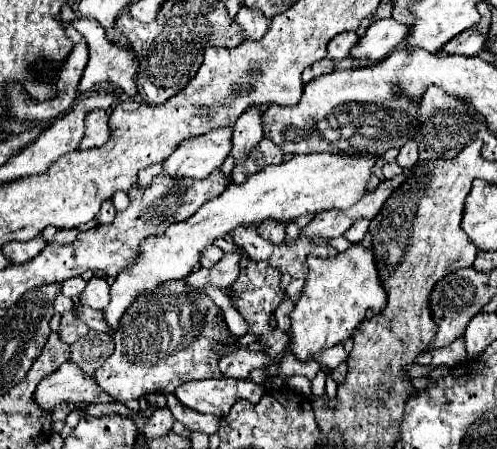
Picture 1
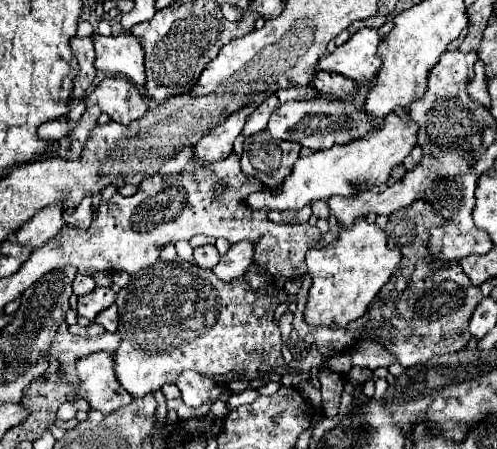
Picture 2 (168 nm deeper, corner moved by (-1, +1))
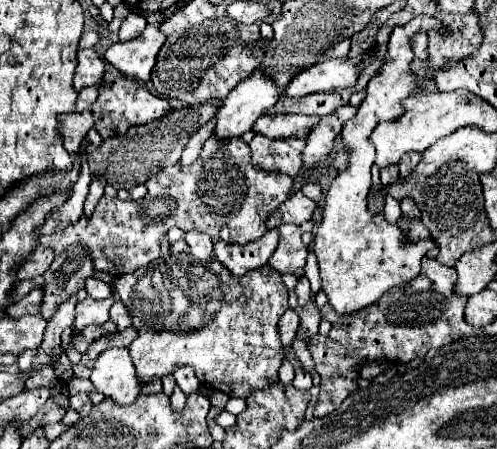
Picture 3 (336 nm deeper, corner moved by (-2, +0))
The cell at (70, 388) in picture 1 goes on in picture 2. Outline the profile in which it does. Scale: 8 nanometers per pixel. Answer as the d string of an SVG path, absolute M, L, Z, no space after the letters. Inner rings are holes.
M98 351L76 361L76 395L86 399L90 409L112 413L132 401L132 395L120 387L114 377L114 353Z

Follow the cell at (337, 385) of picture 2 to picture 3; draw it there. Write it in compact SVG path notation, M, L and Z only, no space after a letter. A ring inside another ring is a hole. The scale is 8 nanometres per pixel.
M423 258L421 272L411 282L389 290L379 298L379 302L359 310L355 314L337 314L331 310L331 304L321 308L321 316L331 322L327 336L315 334L309 340L309 352L315 362L315 370L321 376L321 392L313 416L327 416L337 406L357 390L359 368L365 362L375 360L393 360L393 362L411 362L413 358L423 358L431 348L441 348L463 336L469 336L473 330L465 322L465 304L467 298L455 294L457 272L449 266L441 266L437 260Z

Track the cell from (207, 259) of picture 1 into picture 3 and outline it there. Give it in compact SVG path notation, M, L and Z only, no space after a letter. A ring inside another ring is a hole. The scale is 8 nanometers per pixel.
M197 230L193 232L187 232L185 234L185 242L189 244L189 250L191 254L197 258L197 260L211 260L211 254L213 254L213 242L207 234L199 234Z

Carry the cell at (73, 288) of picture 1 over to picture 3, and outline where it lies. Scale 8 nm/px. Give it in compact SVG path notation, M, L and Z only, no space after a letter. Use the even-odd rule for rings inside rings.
M89 278L89 280L85 282L85 290L89 292L89 296L91 296L91 298L97 298L97 300L109 298L109 296L113 294L111 286L109 286L107 282L101 282L101 280L97 280L97 278Z

